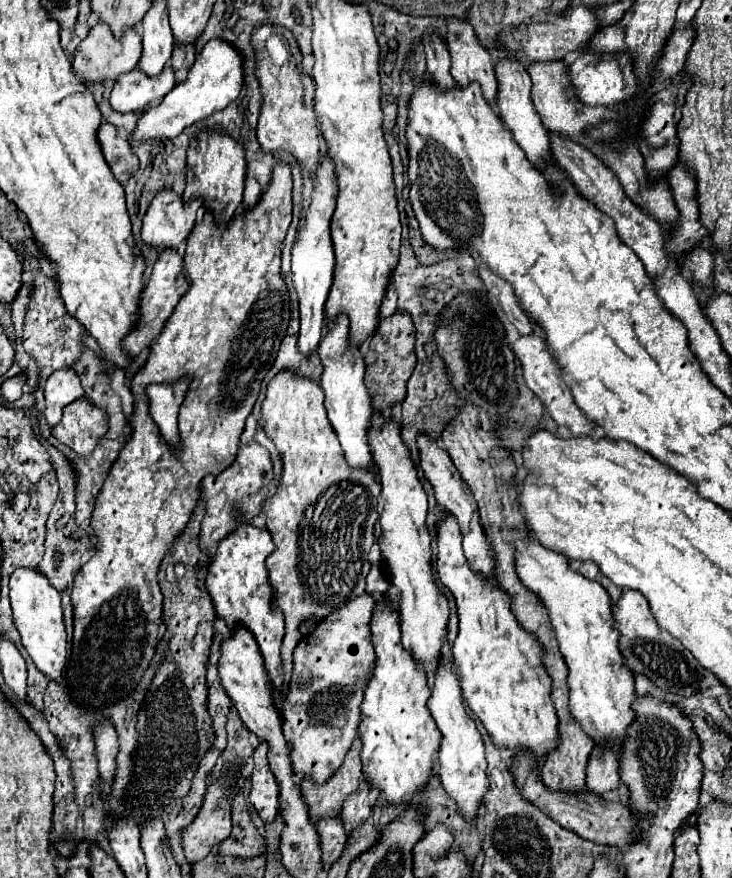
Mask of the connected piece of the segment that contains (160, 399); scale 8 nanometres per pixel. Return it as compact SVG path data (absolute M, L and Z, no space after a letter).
M181 380L175 384L151 384L147 388L147 396L151 400L151 416L159 426L161 436L167 438L167 442L173 446L177 446L177 414L185 398L187 384L187 380Z

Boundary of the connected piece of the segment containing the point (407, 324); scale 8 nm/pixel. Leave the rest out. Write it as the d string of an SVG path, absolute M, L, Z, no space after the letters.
M395 312L393 316L385 318L375 336L371 338L369 352L365 356L365 386L373 398L373 410L381 414L385 408L393 408L395 404L405 400L407 380L415 368L415 326L407 312Z

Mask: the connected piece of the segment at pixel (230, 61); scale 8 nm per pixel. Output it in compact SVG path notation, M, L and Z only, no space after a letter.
M213 38L205 44L197 56L185 82L177 84L157 106L145 110L137 122L133 138L137 142L149 142L153 138L175 138L185 128L209 118L213 112L231 104L245 86L245 58L233 44L221 38Z

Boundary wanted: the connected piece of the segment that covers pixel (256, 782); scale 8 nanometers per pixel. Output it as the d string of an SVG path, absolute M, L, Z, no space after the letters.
M261 742L253 754L255 768L251 774L249 800L257 808L261 820L271 822L279 810L279 784L267 762L267 744Z

